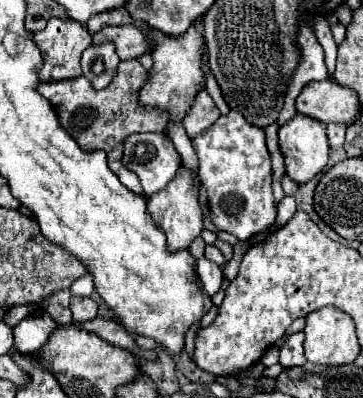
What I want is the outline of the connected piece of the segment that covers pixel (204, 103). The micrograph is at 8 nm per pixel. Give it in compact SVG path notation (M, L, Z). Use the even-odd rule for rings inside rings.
M201 90L193 108L185 116L183 126L189 134L189 138L193 138L193 136L199 136L199 132L205 132L207 128L211 128L219 116L221 116L221 112L217 110L213 98L205 90Z

